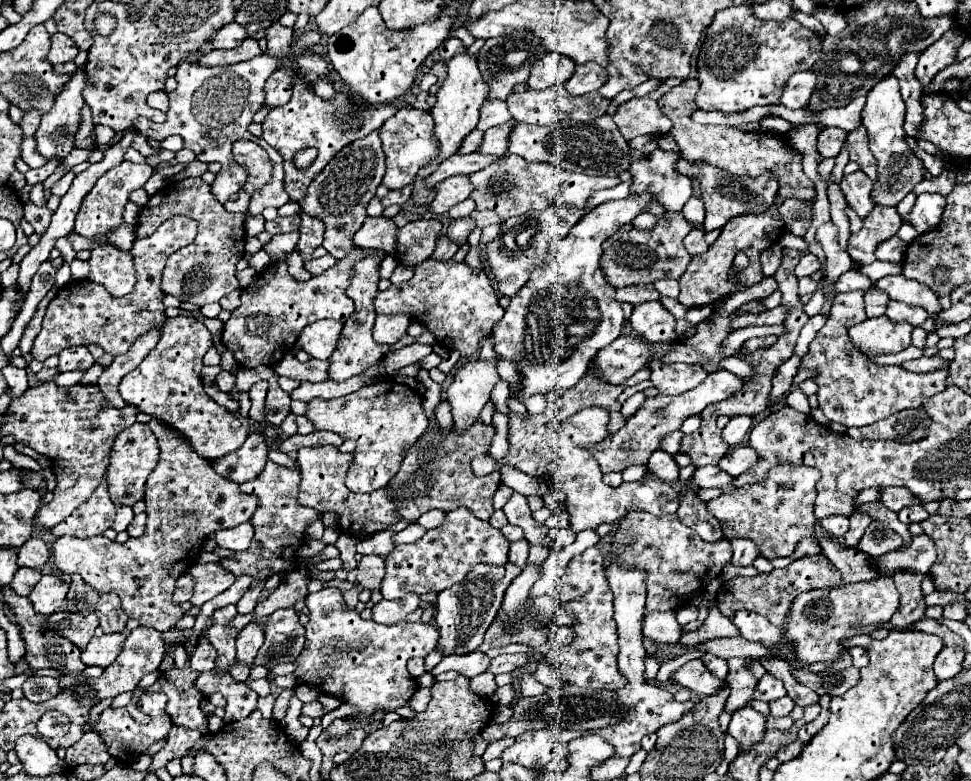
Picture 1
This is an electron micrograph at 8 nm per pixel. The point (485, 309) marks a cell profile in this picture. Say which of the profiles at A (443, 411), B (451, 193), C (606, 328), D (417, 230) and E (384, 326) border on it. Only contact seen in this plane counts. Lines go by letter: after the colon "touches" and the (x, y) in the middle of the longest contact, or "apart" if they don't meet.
A: apart
B: apart
C: touches (495, 323)
D: touches (422, 261)
E: touches (395, 314)

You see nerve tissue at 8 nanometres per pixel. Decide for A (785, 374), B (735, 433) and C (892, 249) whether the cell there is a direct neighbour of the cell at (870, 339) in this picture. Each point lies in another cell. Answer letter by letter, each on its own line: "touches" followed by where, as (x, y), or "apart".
A: apart
B: apart
C: apart

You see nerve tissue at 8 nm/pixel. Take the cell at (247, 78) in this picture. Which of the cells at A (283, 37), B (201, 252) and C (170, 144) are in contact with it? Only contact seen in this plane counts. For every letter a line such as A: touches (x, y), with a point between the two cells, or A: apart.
A: touches (274, 55)
B: touches (214, 196)
C: touches (179, 137)

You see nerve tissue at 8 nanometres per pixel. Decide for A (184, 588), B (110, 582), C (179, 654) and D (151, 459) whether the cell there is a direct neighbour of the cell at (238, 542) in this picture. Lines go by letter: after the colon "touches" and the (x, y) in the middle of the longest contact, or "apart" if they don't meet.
A: apart
B: touches (227, 527)
C: apart
D: apart

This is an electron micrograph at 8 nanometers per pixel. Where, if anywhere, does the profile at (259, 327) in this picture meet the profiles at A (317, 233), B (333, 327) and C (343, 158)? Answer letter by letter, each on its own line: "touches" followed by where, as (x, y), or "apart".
A: touches (297, 240)
B: touches (316, 321)
C: touches (346, 255)

